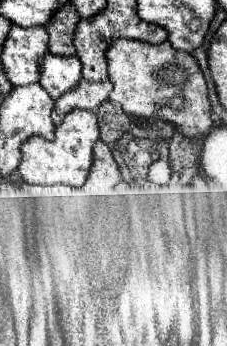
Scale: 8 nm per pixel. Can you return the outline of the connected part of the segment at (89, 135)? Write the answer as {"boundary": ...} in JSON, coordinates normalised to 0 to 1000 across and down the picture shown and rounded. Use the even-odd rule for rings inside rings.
{"boundary":[[[330,312],[330,324],[295,324],[278,353],[242,364],[242,399],[216,410],[207,399],[137,393],[93,428],[93,468],[84,503],[119,532],[304,532],[304,538],[366,538],[383,503],[401,491],[401,445],[410,416],[436,405],[436,364],[427,329],[401,318]]]}

